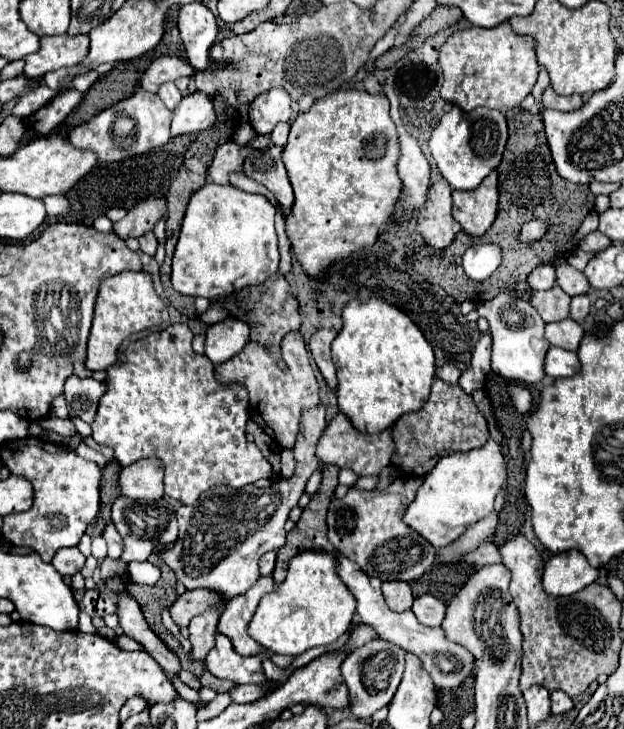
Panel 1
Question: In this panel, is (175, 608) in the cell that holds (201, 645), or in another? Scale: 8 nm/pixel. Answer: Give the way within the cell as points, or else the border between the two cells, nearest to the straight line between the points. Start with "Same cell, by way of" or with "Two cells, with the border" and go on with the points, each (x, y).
Two cells, with the border (188, 628), (190, 621), (196, 615), (203, 613), (207, 608), (211, 607), (212, 605), (220, 605)

